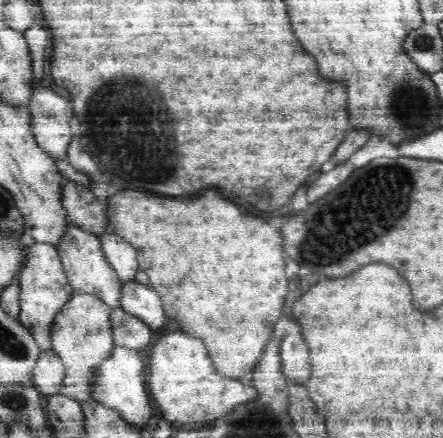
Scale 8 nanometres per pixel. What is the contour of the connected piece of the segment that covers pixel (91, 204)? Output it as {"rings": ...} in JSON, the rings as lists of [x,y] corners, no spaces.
{"rings":[[[65,180],[61,192],[68,223],[95,236],[101,236],[110,231],[106,208],[103,204],[99,204],[89,187]]]}

